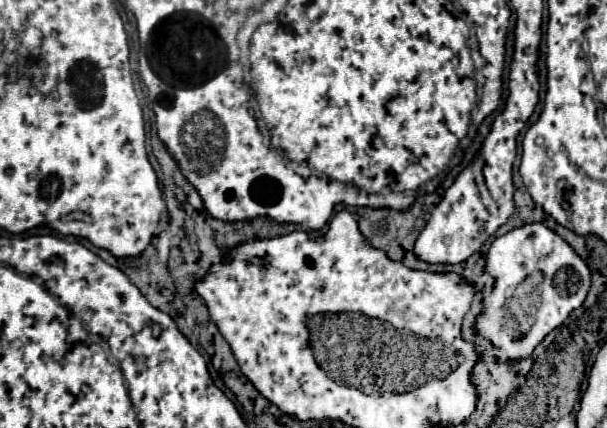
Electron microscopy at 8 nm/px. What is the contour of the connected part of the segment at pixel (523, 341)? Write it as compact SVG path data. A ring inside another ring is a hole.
M529 223L497 237L487 251L485 273L495 277L495 287L493 293L483 299L483 313L477 319L477 327L485 339L489 339L493 345L499 347L501 361L523 359L531 355L531 351L545 339L547 333L559 327L573 309L579 309L583 305L591 289L591 271L587 267L587 261L579 259L579 253L563 237L555 235L555 231L551 231L545 223ZM525 281L529 281L531 287L529 291L519 293L517 289Z

